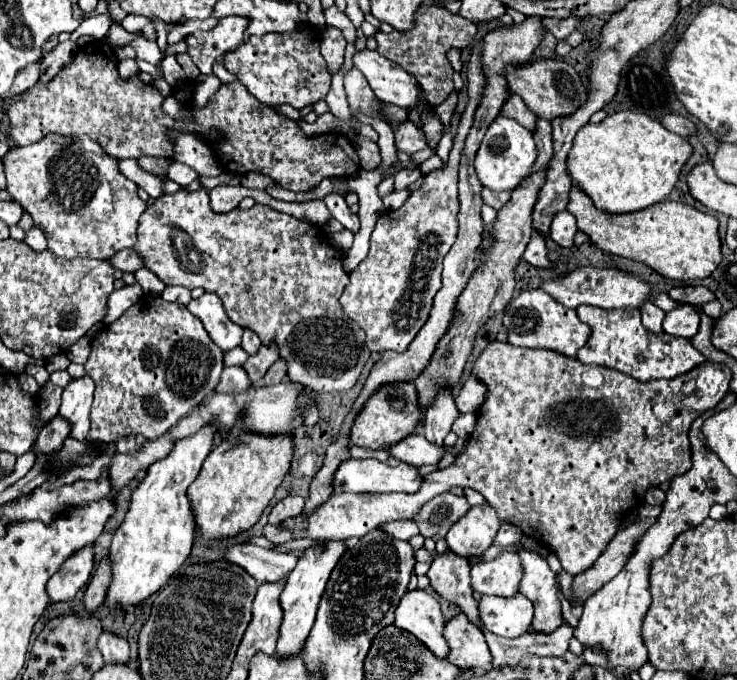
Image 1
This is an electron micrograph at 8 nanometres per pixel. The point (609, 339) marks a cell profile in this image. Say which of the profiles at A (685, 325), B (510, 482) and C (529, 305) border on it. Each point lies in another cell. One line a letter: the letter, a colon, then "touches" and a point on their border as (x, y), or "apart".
A: touches (677, 336)
B: touches (632, 376)
C: touches (588, 326)

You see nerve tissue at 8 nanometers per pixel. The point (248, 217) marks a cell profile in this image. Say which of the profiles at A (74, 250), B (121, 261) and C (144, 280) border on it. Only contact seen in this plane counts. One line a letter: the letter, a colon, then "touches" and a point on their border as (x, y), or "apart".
A: touches (138, 225)
B: touches (141, 253)
C: touches (155, 274)

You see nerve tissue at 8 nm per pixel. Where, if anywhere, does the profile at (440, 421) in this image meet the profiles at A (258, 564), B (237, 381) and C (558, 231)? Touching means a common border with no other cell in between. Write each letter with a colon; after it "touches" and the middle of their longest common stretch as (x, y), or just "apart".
A: apart
B: apart
C: apart

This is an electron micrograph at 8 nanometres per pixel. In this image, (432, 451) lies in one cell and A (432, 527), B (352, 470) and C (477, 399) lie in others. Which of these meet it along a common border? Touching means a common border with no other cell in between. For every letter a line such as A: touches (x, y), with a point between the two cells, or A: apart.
A: apart
B: touches (408, 463)
C: apart

